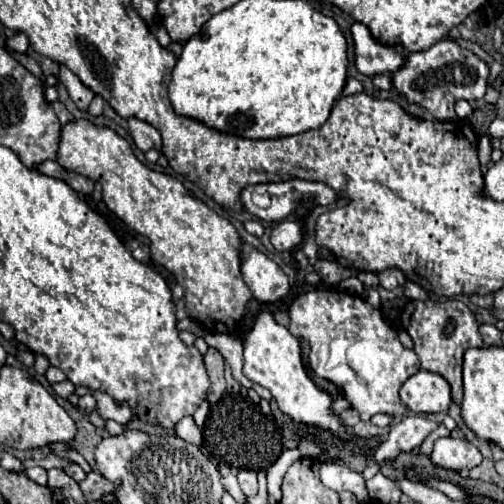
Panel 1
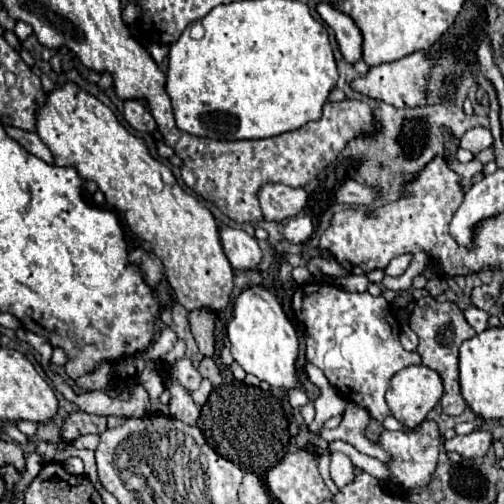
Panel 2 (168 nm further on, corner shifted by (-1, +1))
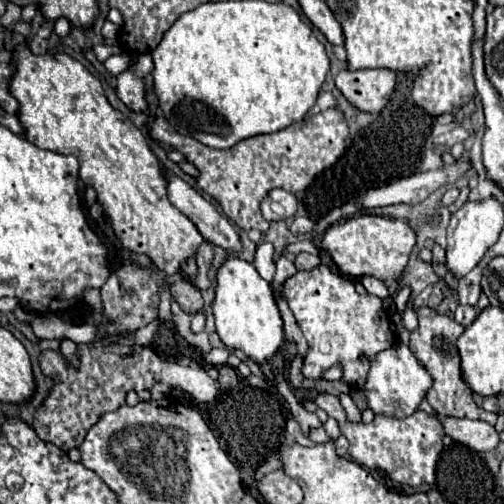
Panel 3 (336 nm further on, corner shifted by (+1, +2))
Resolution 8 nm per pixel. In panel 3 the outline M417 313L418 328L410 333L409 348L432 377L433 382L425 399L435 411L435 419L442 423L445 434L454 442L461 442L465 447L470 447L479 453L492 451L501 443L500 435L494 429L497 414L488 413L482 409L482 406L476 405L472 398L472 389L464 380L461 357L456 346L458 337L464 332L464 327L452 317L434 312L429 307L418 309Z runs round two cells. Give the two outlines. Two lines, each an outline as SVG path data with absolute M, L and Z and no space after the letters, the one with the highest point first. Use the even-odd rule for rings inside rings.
M429 307L418 309L417 313L418 328L410 333L409 348L432 377L433 382L425 399L435 411L434 414L486 421L494 426L497 423L497 414L488 413L482 406L476 405L472 398L472 389L468 387L463 377L461 357L456 342L464 332L464 327L452 317L434 312Z
M434 414L434 416L444 426L445 434L449 435L454 442L461 442L473 451L485 453L492 451L501 443L498 431L486 421L441 414Z

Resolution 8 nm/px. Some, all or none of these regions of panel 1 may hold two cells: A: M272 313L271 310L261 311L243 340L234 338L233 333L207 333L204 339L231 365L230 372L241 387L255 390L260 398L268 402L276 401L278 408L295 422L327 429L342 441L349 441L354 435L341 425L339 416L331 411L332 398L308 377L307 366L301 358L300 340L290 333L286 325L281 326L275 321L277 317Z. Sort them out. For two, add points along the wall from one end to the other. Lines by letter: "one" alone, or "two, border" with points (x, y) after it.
A: two, border (243, 340), (242, 372), (253, 382), (257, 382), (266, 388), (273, 399)

